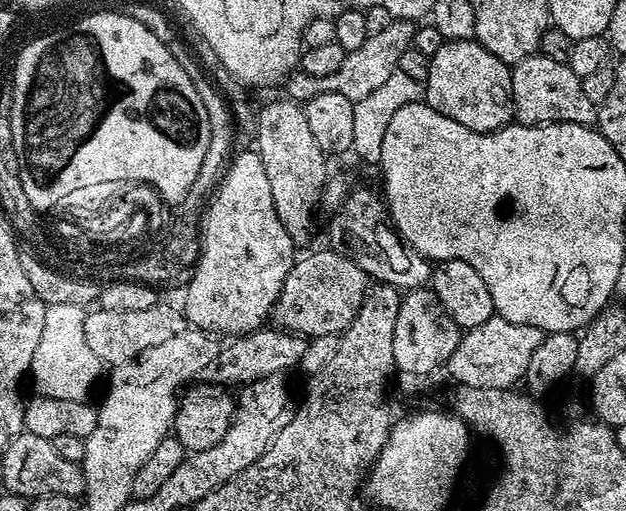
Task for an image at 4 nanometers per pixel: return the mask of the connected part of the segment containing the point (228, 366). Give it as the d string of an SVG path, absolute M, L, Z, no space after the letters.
M271 325L251 331L248 335L236 335L228 338L220 346L217 357L213 357L209 365L205 365L201 376L202 382L218 383L228 389L239 389L253 381L261 381L261 377L283 375L290 367L298 368L301 357L305 357L307 344L308 340L304 336L276 329Z

